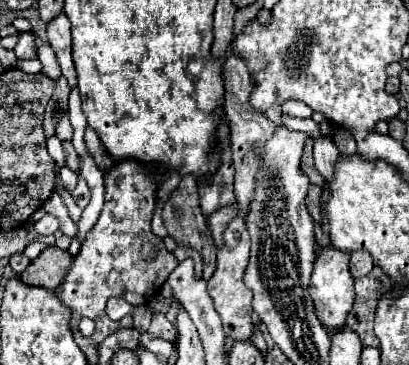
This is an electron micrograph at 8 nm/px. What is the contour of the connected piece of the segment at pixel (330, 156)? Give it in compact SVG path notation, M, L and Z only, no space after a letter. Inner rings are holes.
M329 136L317 138L315 146L313 146L313 156L315 156L315 168L329 182L333 176L333 164L339 158L339 150L337 150L333 138L329 138Z

